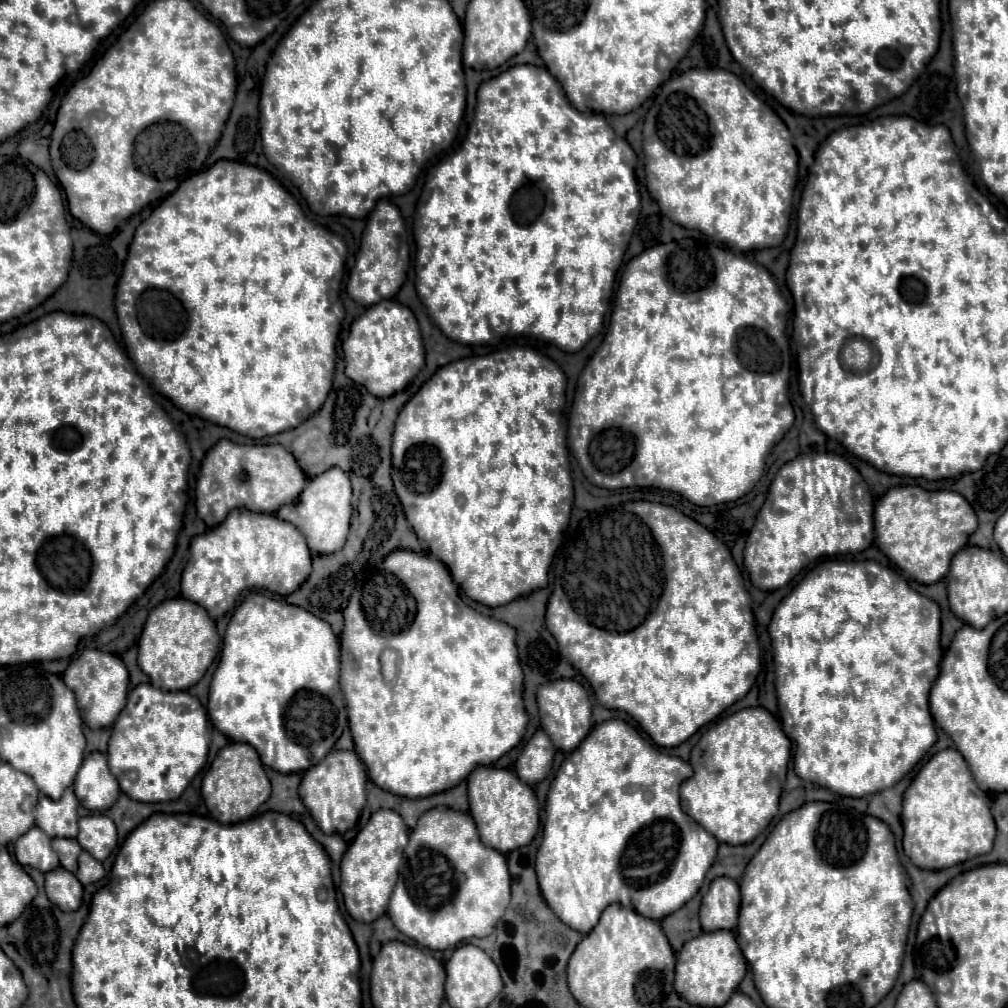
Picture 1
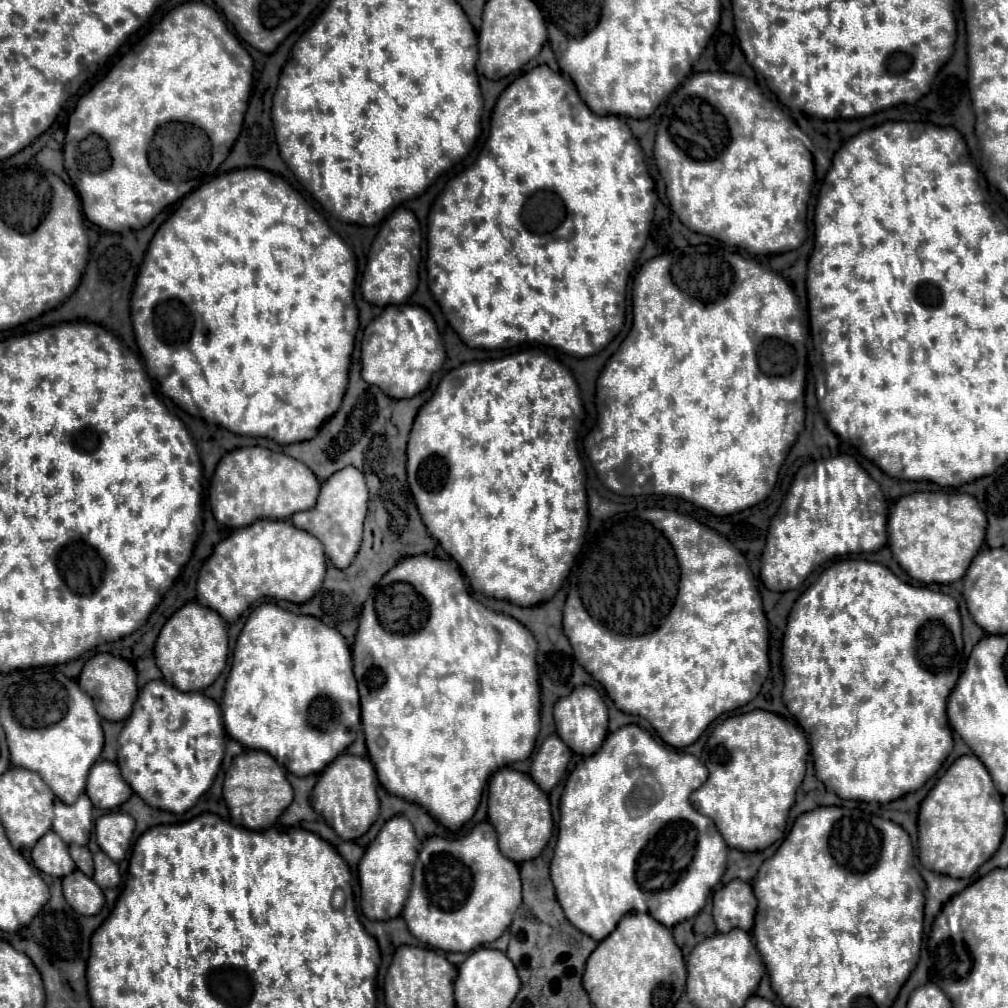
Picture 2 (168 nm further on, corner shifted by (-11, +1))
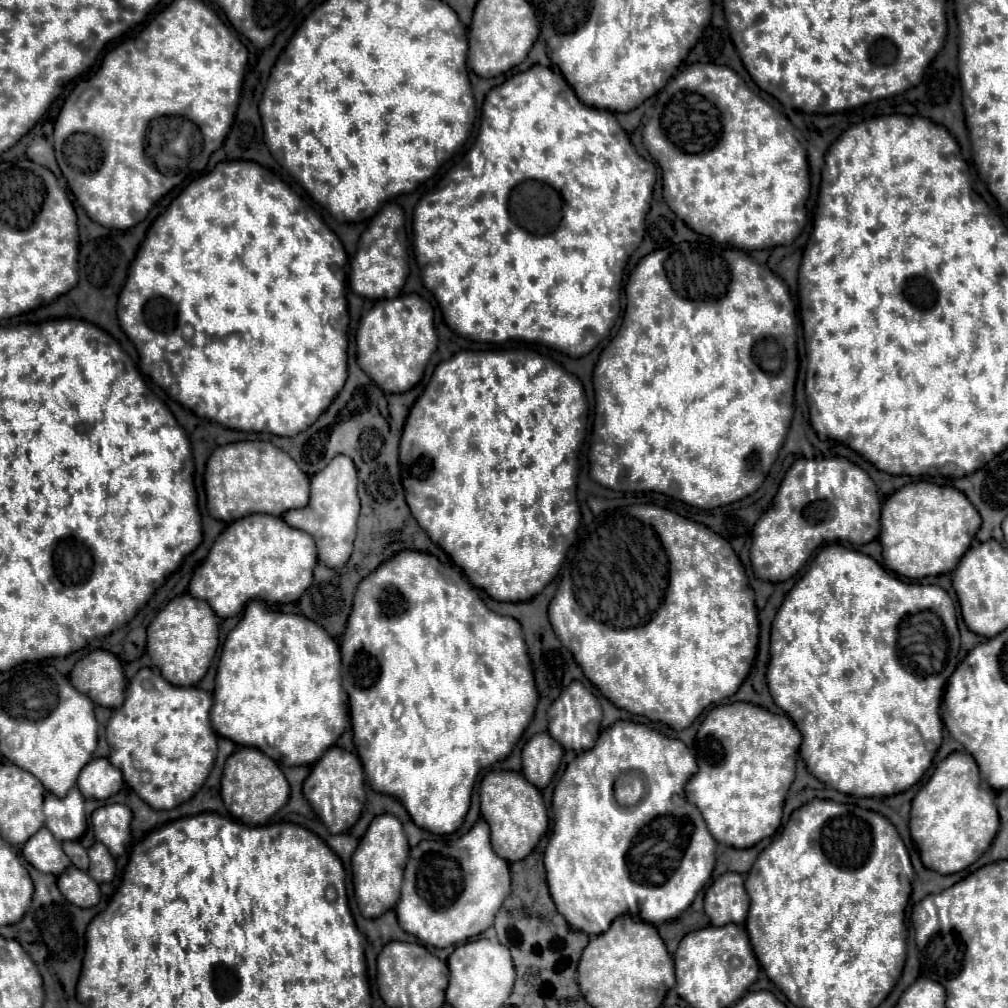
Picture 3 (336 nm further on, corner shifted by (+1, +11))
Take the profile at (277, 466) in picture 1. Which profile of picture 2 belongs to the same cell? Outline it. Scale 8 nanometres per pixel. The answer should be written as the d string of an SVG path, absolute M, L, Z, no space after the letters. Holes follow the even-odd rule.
M251 446L237 448L221 458L209 488L209 504L215 520L225 528L243 528L255 520L287 520L295 512L313 510L319 498L319 480L299 460L273 452L267 448Z

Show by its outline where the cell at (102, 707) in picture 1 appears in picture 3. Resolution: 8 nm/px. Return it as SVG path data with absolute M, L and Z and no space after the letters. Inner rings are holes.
M89 652L73 666L69 680L79 692L85 692L99 706L119 708L123 704L125 674L121 662L111 652Z

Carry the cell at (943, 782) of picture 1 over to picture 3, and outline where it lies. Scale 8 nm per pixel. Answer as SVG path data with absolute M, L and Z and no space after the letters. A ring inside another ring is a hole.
M951 752L939 762L933 776L911 804L911 838L919 848L921 862L939 874L955 874L971 866L989 848L997 828L995 790L985 784L977 762L967 752Z

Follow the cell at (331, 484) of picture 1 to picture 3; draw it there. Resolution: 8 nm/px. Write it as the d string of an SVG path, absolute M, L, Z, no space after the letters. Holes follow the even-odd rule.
M335 456L323 470L311 478L311 500L305 508L295 508L283 514L283 520L309 532L317 544L319 562L329 568L341 568L353 552L353 540L357 532L359 498L357 498L357 468L349 456Z

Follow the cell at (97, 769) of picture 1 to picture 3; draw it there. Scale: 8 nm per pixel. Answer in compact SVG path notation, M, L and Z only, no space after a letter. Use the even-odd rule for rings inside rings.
M93 758L89 764L85 764L81 776L77 778L77 788L81 790L81 794L95 800L105 800L117 794L121 786L121 770L117 770L107 758Z

